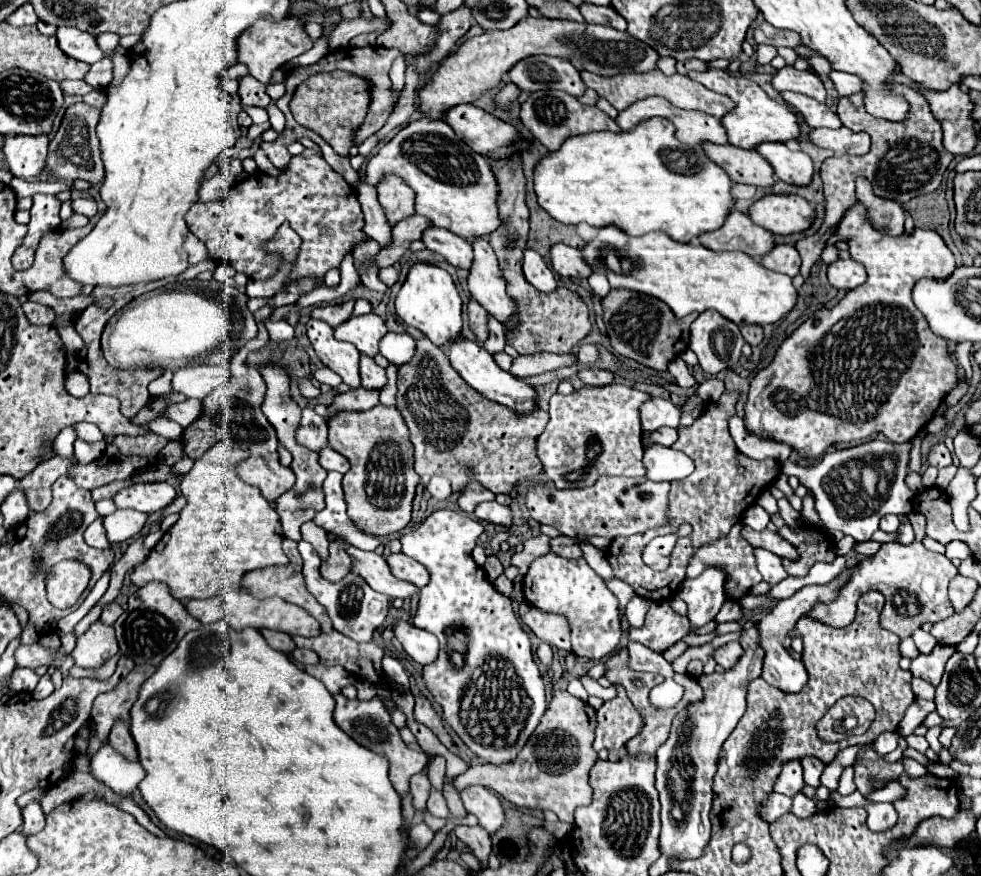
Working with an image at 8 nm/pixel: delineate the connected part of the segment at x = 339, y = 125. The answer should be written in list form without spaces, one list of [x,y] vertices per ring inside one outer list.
[[[344,70],[314,74],[306,82],[302,82],[290,102],[290,110],[294,120],[300,126],[308,126],[340,154],[348,156],[348,150],[354,146],[354,132],[362,126],[370,106],[370,82],[366,78],[358,78],[356,74],[346,74]]]

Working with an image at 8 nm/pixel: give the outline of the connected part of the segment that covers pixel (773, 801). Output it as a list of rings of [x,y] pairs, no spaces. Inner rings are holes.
[[[772,792],[772,794],[768,794],[768,800],[760,806],[760,814],[762,814],[762,820],[774,822],[782,814],[788,814],[790,808],[792,808],[792,798]]]

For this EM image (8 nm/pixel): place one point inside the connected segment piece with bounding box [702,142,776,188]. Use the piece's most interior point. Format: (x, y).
(745, 166)

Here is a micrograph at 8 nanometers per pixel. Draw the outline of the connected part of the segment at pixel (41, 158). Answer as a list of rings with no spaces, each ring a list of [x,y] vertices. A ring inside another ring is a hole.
[[[6,136],[2,152],[16,178],[36,178],[46,170],[48,136]]]

